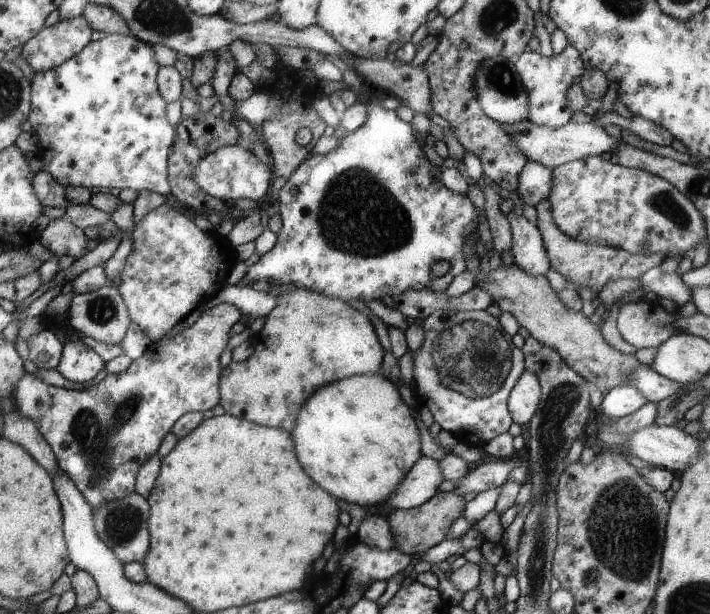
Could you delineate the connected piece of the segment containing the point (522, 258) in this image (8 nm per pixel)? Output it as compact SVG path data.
M517 204L510 210L507 220L511 225L511 252L514 262L535 276L546 275L551 267L540 230L520 212Z

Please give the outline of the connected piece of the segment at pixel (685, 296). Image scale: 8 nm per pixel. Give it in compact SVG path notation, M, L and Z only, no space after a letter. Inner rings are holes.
M653 267L639 279L640 287L646 292L654 292L658 297L665 297L682 307L691 300L691 288L686 285L677 273L666 274L659 268Z

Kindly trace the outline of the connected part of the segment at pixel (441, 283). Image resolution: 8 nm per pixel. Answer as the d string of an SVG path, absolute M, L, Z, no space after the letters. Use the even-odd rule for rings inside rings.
M379 102L367 104L369 109L368 120L363 126L360 126L354 133L348 133L347 136L340 139L340 146L337 150L325 155L312 155L308 156L308 160L305 160L300 164L299 169L292 174L292 177L287 180L284 187L280 189L280 215L282 216L282 229L277 234L278 241L274 248L264 254L258 260L257 264L250 267L246 275L238 283L239 286L248 286L253 281L267 280L274 278L280 282L281 285L295 282L302 288L312 291L318 291L327 295L328 297L338 298L344 301L352 300L353 298L368 302L369 300L379 299L387 294L390 297L401 294L409 289L420 290L429 287L434 291L450 291L452 283L459 277L461 273L464 273L464 256L462 256L462 244L464 244L464 234L469 235L469 239L472 240L476 236L474 228L478 224L478 212L477 208L474 208L474 204L468 200L466 195L457 194L451 192L448 188L445 188L440 182L439 178L434 180L431 176L431 168L429 160L424 158L424 152L420 148L421 144L418 144L418 140L414 138L414 132L412 126L400 120L397 112L394 110L385 110L379 106ZM438 261L447 261L450 263L450 271L441 278L430 278L431 266Z

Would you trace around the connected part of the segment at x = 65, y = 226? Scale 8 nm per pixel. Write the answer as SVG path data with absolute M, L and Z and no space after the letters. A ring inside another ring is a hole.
M58 218L50 220L42 234L42 245L48 247L60 258L70 255L78 260L86 254L87 238L82 229L68 220Z

